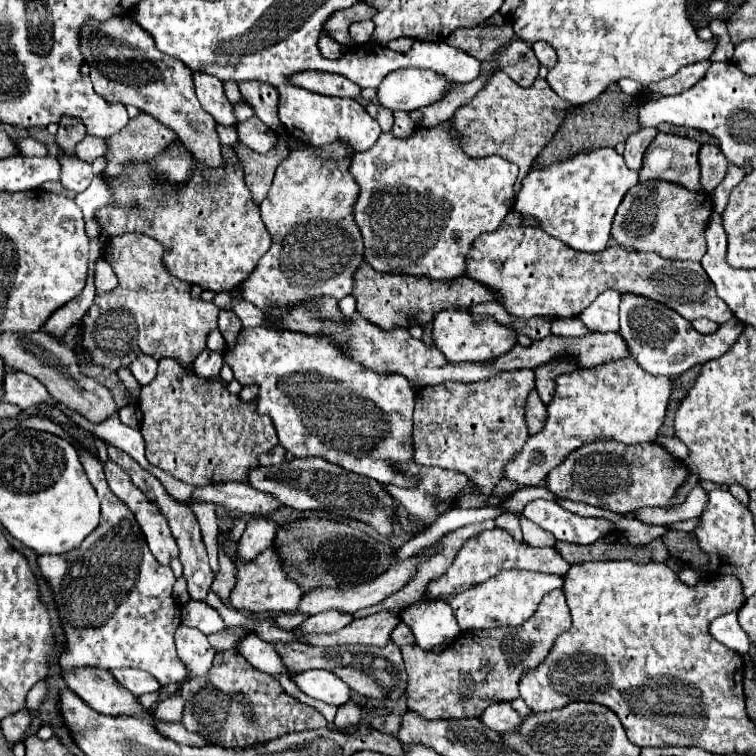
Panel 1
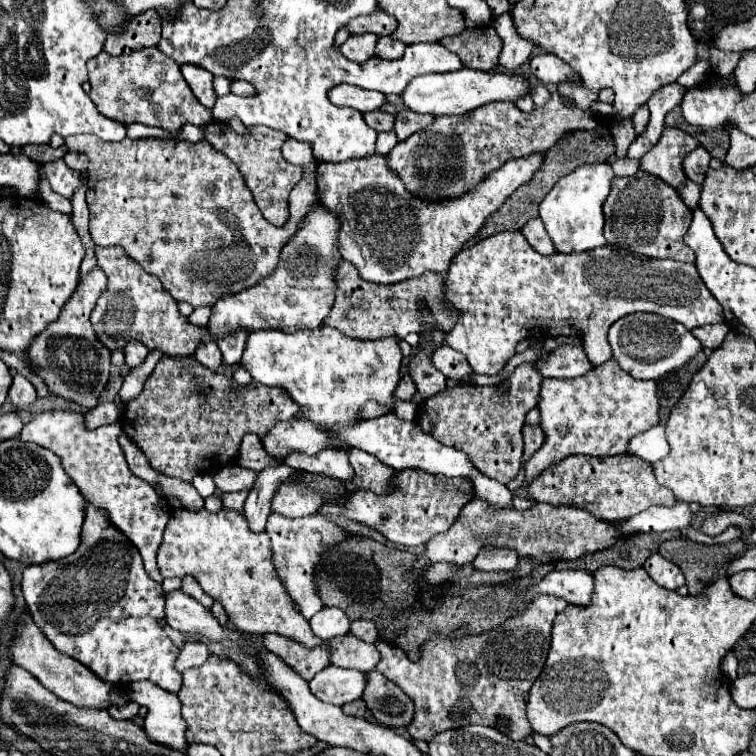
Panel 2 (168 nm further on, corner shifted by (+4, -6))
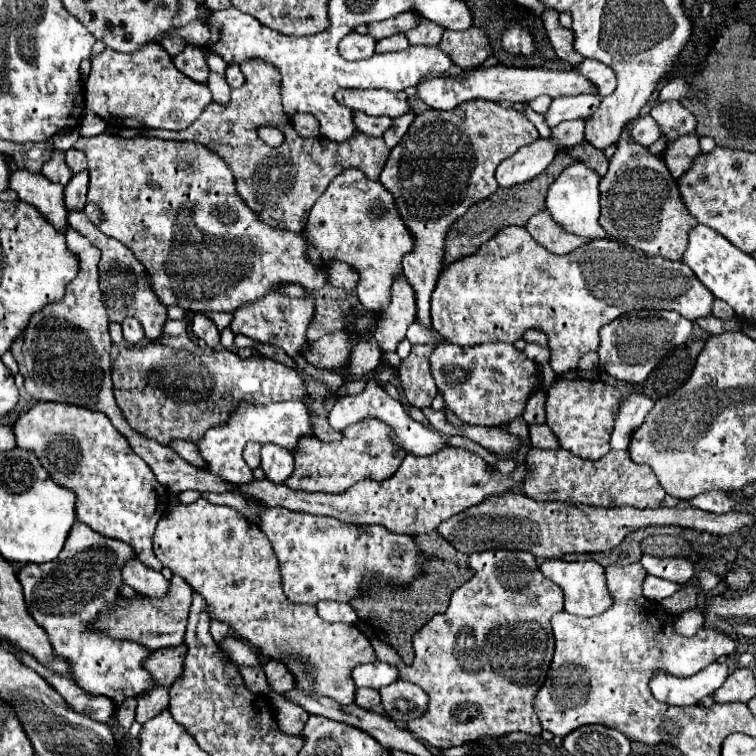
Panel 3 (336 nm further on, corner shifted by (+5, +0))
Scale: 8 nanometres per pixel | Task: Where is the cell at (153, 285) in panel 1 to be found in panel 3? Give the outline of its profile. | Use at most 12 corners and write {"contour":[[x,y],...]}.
{"contour":[[84,212],[68,224],[102,252],[100,290],[108,320],[132,316],[156,340],[168,308],[124,244]]}

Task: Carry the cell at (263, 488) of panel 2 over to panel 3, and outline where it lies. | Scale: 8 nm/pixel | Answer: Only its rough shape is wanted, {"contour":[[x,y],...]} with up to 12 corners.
{"contour":[[276,444],[262,446],[262,472],[274,484],[292,476],[294,458]]}

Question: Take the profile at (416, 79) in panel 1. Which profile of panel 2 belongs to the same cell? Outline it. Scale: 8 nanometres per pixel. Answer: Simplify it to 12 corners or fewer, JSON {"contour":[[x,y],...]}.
{"contour":[[473,68],[413,78],[413,112],[463,116],[531,94],[523,76]]}

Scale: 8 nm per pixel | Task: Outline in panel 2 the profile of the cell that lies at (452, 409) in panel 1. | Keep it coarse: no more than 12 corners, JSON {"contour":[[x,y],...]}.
{"contour":[[523,362],[495,386],[453,386],[417,426],[507,484],[543,376]]}

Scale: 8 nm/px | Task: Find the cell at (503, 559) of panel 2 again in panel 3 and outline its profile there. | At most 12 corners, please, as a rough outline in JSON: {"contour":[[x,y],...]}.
{"contour":[[488,550],[406,666],[434,748],[540,734],[532,700],[564,594],[532,554]]}

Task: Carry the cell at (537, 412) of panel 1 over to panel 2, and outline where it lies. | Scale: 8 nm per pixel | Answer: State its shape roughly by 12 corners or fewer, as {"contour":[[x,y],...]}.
{"contour":[[525,426],[525,452],[529,460],[545,442],[539,426]]}

